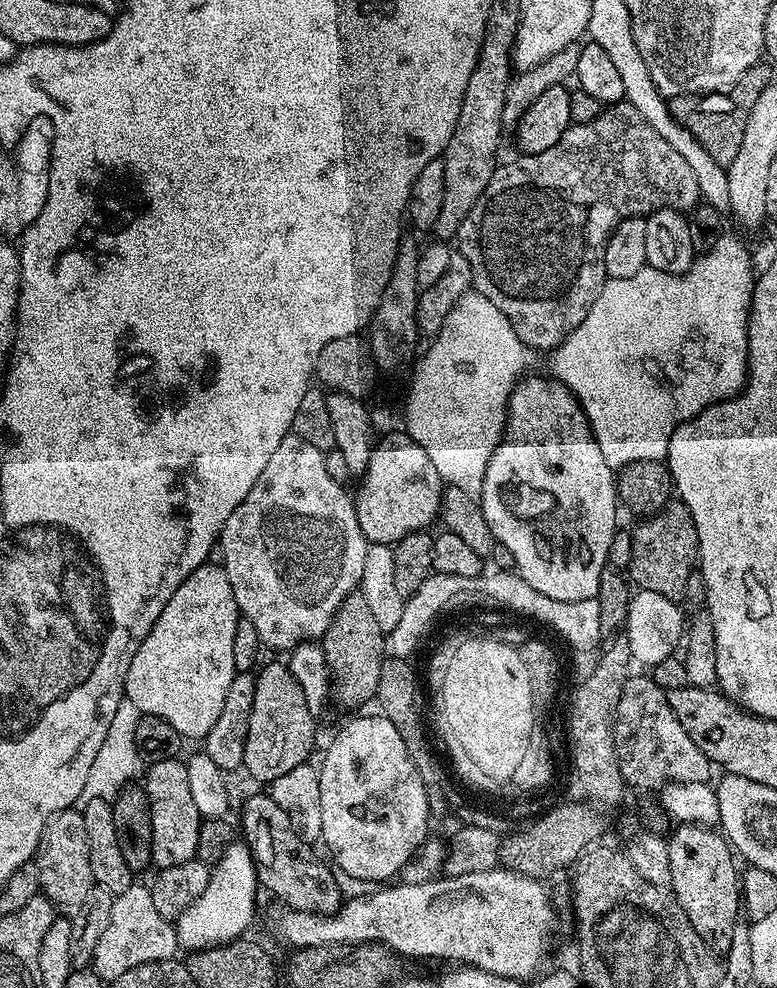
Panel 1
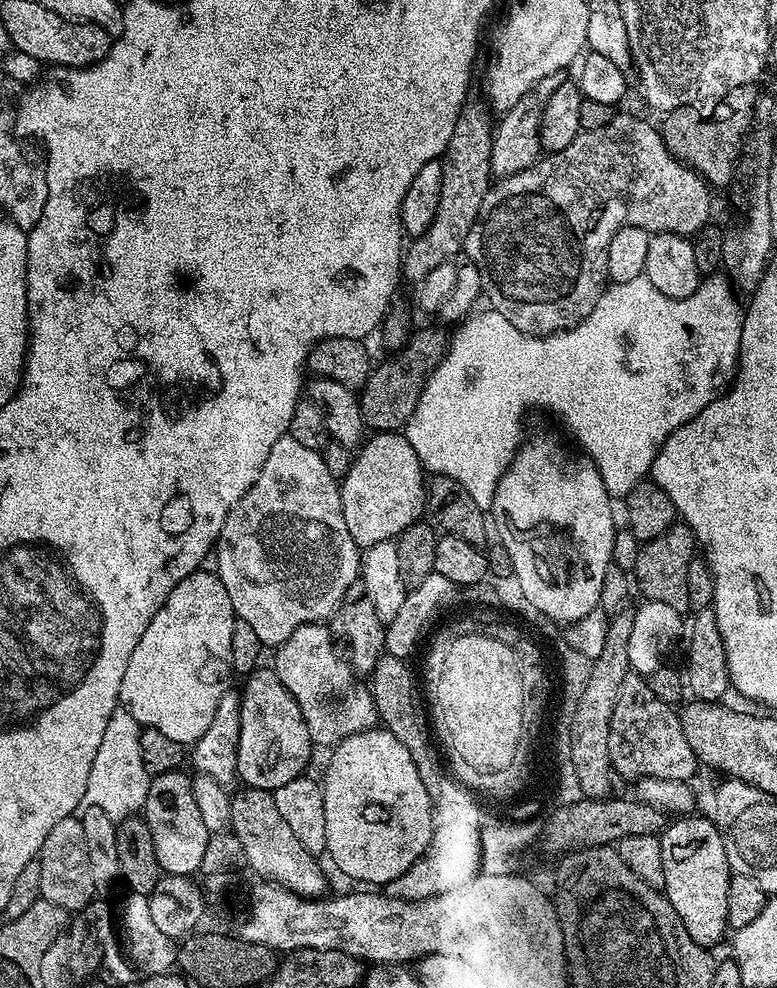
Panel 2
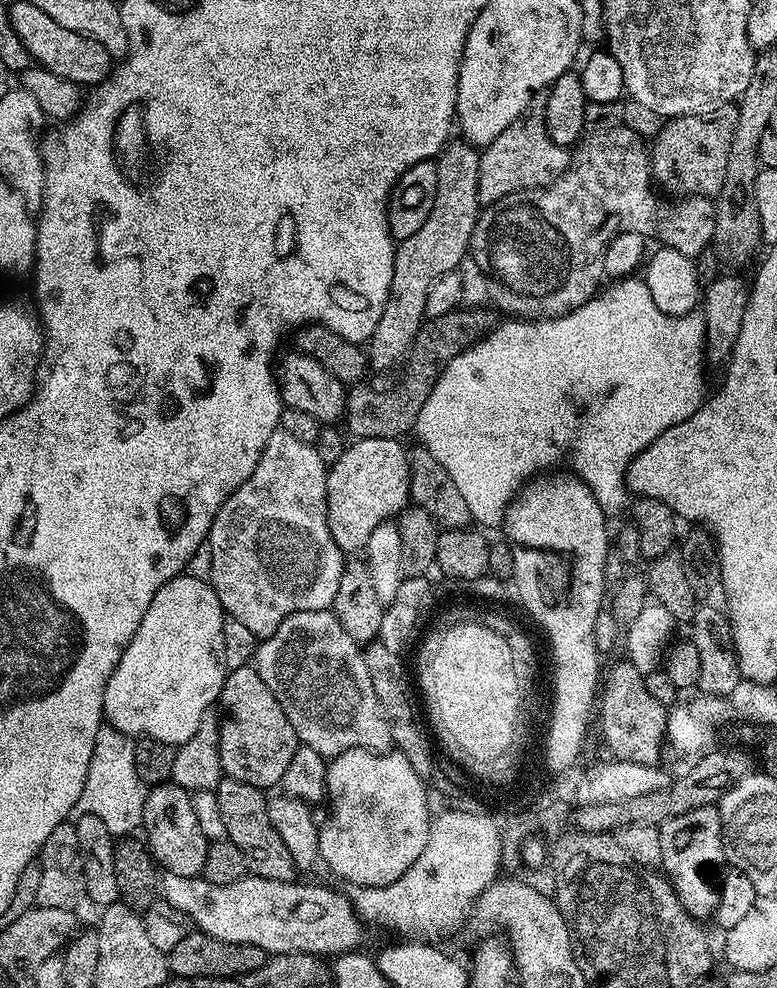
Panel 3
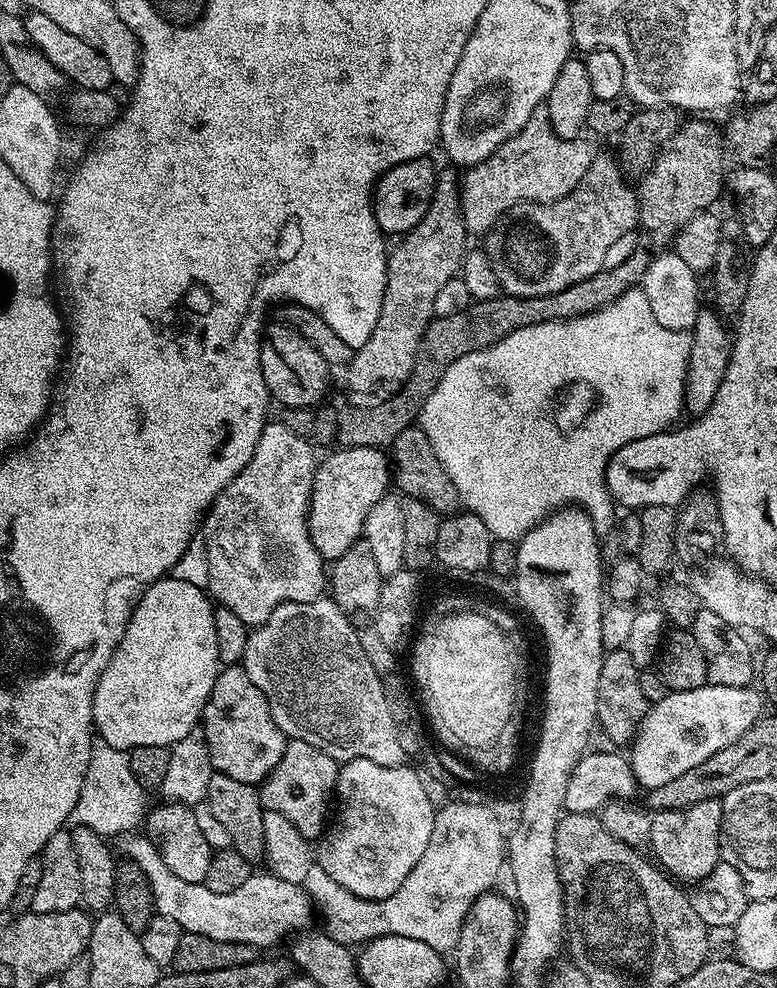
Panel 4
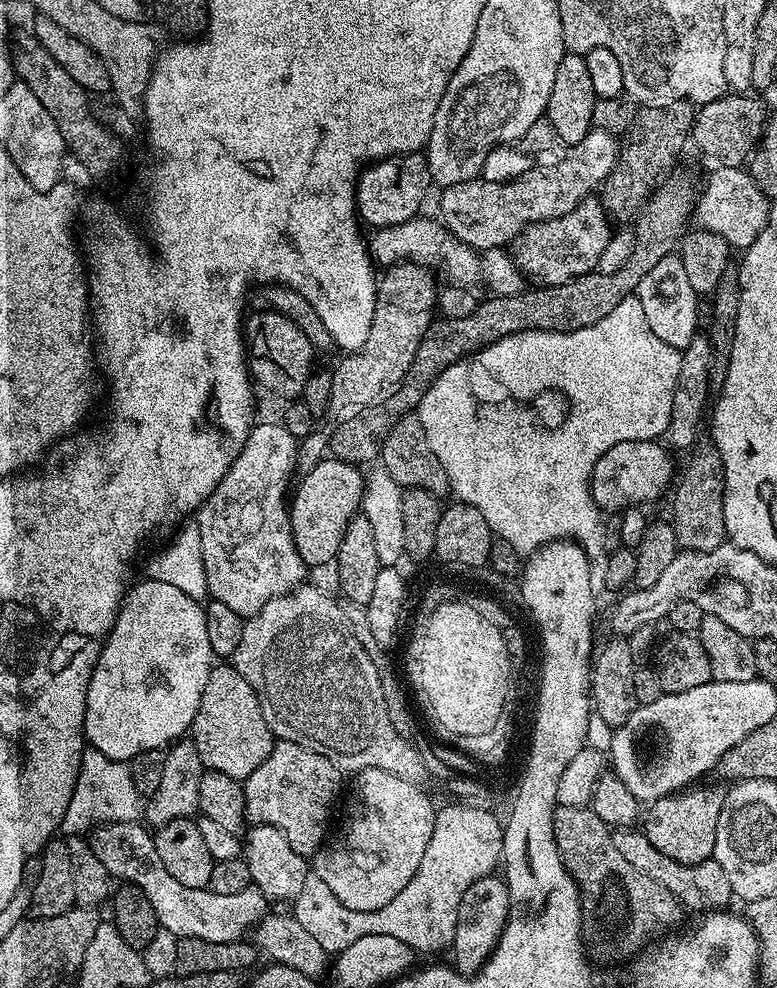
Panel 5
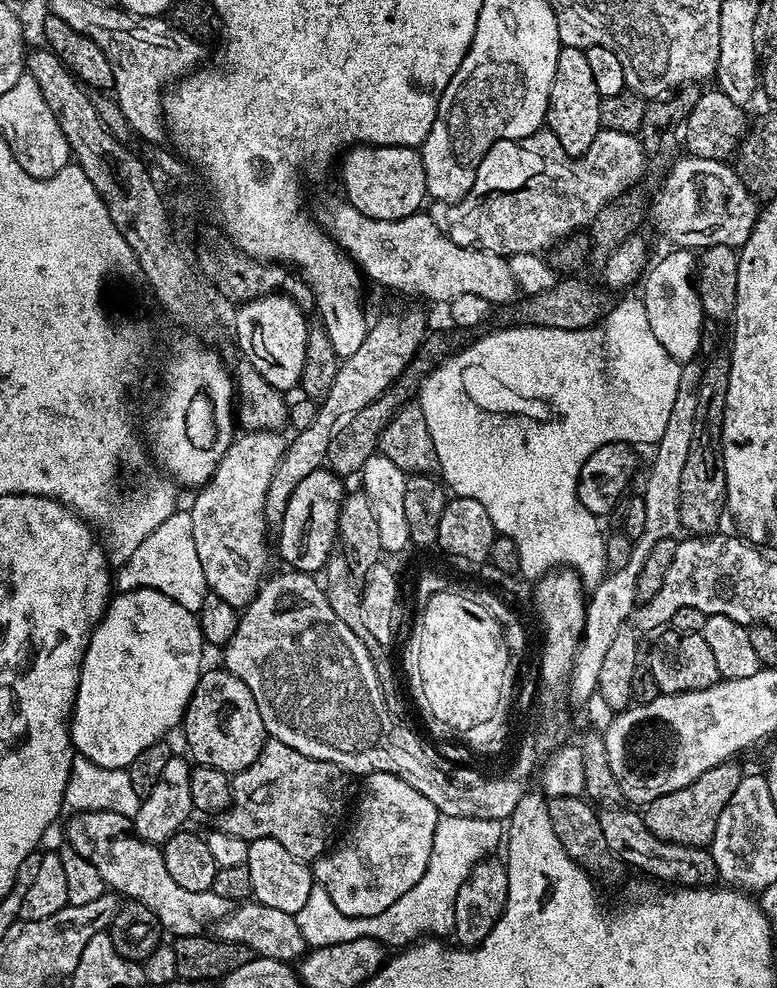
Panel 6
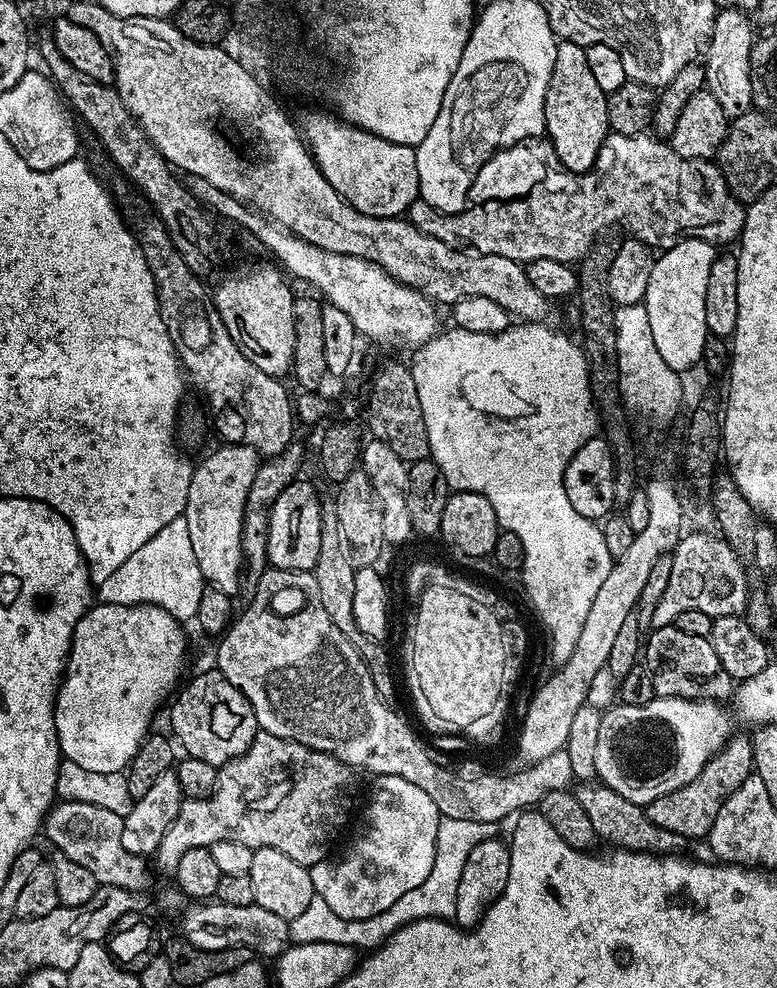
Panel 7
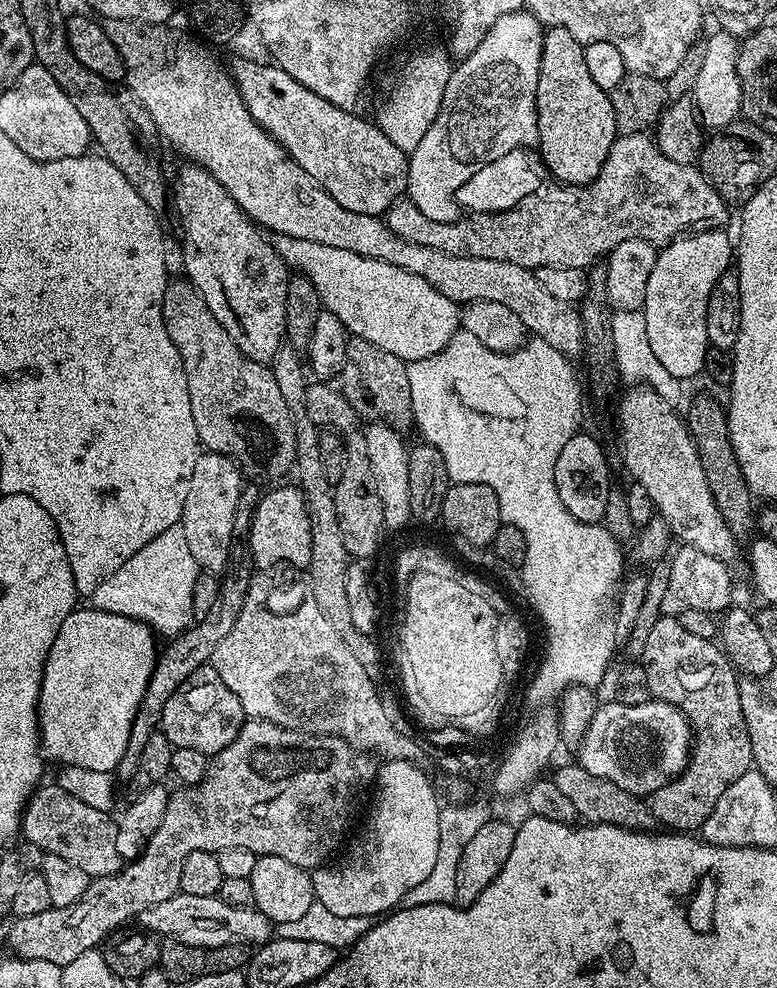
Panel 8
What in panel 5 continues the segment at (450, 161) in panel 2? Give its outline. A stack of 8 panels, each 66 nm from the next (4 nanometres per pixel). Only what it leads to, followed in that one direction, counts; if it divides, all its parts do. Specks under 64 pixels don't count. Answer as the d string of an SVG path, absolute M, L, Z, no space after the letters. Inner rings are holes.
M401 262L383 269L376 286L374 322L366 343L356 352L348 352L337 368L331 369L332 389L327 419L339 422L354 418L362 410L390 398L402 382L418 345L438 316L437 277L421 264Z

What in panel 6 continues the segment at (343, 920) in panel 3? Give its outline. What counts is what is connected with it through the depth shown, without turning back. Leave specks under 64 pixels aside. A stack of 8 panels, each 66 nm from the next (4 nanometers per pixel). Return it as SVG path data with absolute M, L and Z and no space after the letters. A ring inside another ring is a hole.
M77 812L69 815L67 847L73 848L98 874L113 893L130 900L140 900L158 918L165 933L177 936L199 936L204 924L211 925L232 911L233 901L218 898L211 890L185 890L170 878L163 851L150 841L140 840L133 834L129 817L113 812ZM113 888L113 889L112 889ZM121 892L121 893L120 893Z

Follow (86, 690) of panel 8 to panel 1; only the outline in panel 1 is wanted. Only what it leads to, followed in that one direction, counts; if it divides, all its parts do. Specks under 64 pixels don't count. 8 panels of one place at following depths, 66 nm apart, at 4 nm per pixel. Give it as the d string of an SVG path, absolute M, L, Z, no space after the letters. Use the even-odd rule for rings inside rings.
M205 562L198 566L198 570L194 570L194 574L190 574L190 578L186 578L186 582L182 582L174 594L170 594L166 610L158 614L158 622L154 622L150 634L146 634L138 646L124 683L125 697L134 702L141 714L162 718L174 730L178 730L185 741L200 742L210 734L222 711L231 680L237 674L234 666L234 630L238 630L238 622L242 617L234 602L234 590L230 590L230 578L226 578L226 570L219 563L212 563Z

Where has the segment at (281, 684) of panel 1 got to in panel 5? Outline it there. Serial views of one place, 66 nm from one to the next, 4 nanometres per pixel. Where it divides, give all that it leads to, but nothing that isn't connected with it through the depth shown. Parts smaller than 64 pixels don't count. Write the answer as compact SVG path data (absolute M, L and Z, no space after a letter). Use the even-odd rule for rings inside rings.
M220 662L213 667L210 678L206 678L206 690L202 690L202 702L198 702L198 714L194 714L194 722L190 729L190 741L197 748L205 769L221 772L230 778L243 782L270 754L274 737L270 726L266 726L266 718L262 718L262 706L246 678L231 663Z

